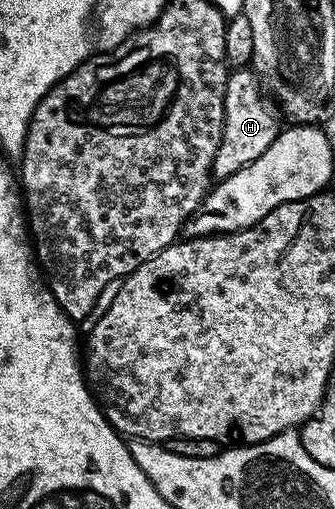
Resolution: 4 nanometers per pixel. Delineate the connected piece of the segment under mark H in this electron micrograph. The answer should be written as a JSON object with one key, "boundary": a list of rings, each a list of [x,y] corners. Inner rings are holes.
{"boundary":[[[232,68],[227,74],[225,87],[225,119],[221,147],[217,147],[217,155],[211,168],[212,174],[219,179],[228,177],[241,171],[241,167],[253,163],[253,159],[265,155],[267,148],[279,138],[281,132],[279,121],[281,122],[280,114],[276,106],[265,96],[254,69]]]}

